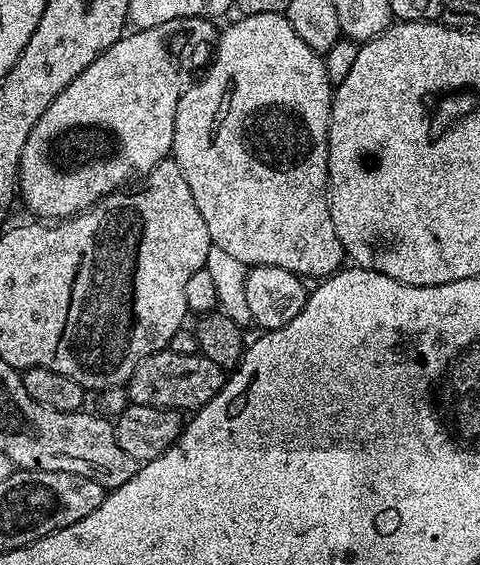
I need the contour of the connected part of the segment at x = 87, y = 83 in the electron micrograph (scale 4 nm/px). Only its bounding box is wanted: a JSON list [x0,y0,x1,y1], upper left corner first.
[17,16,217,220]

